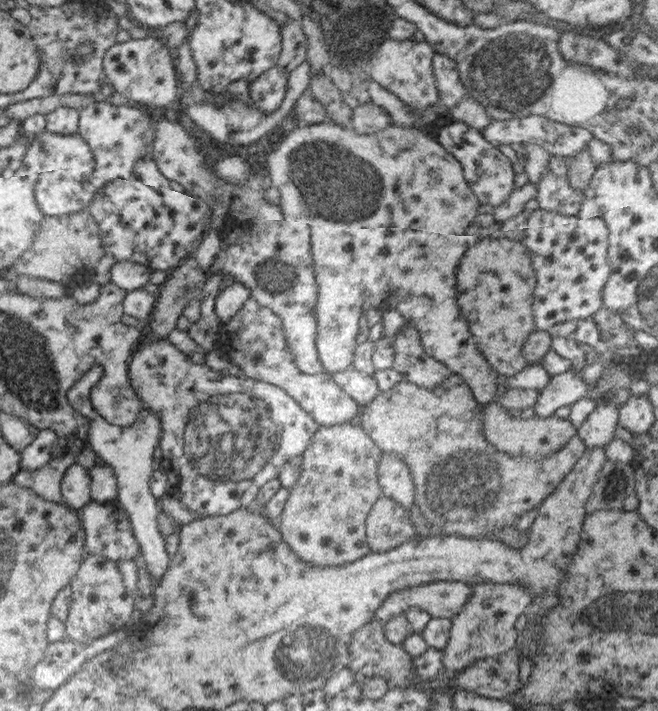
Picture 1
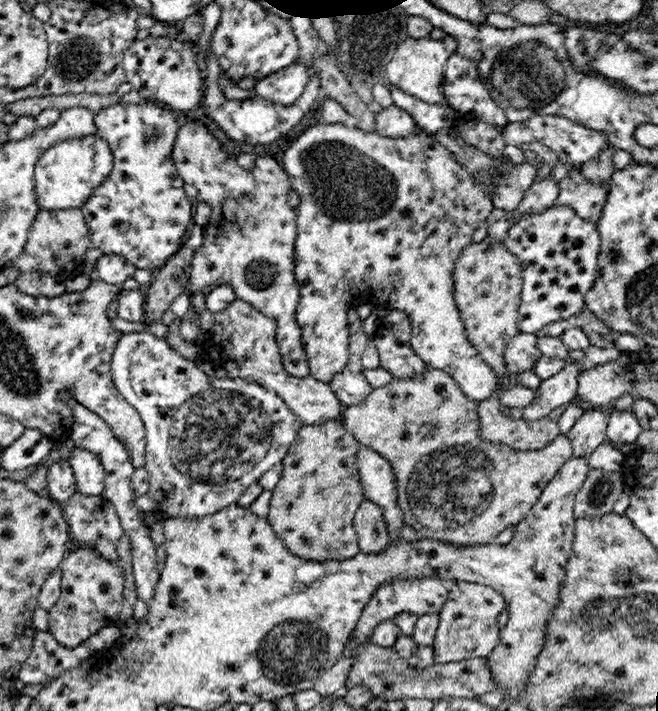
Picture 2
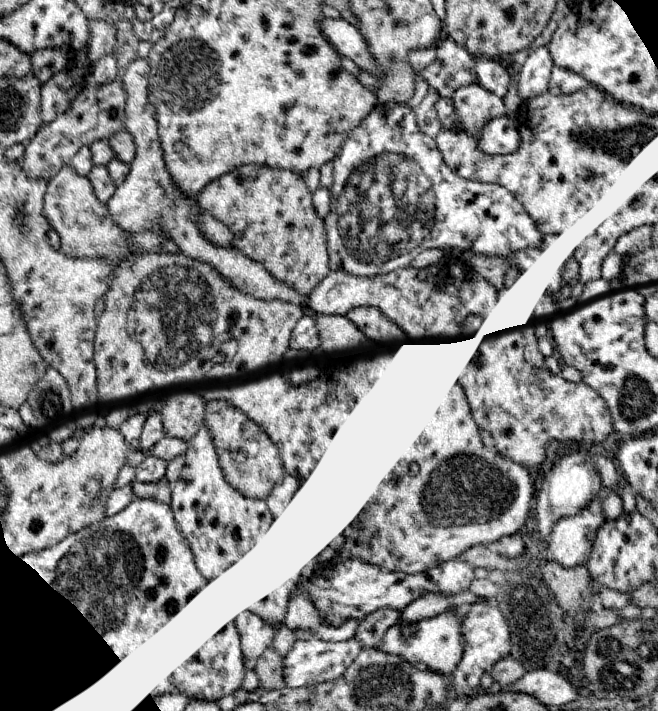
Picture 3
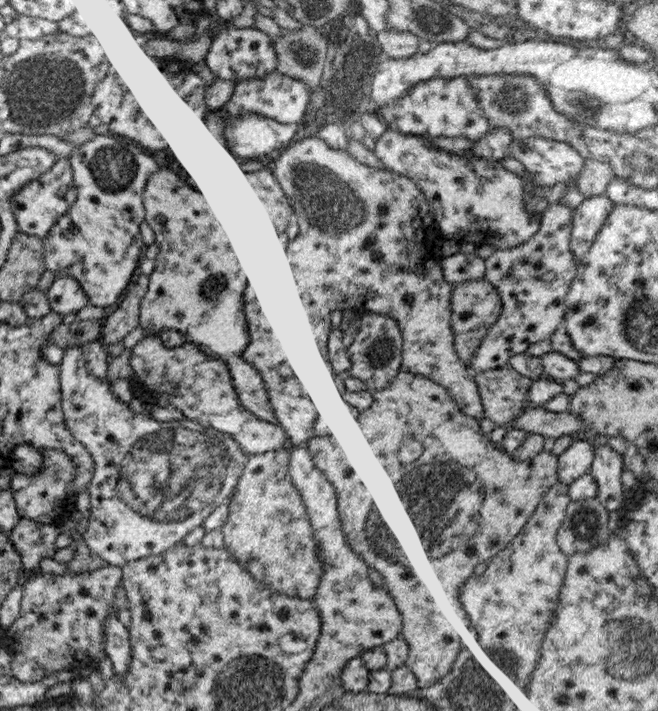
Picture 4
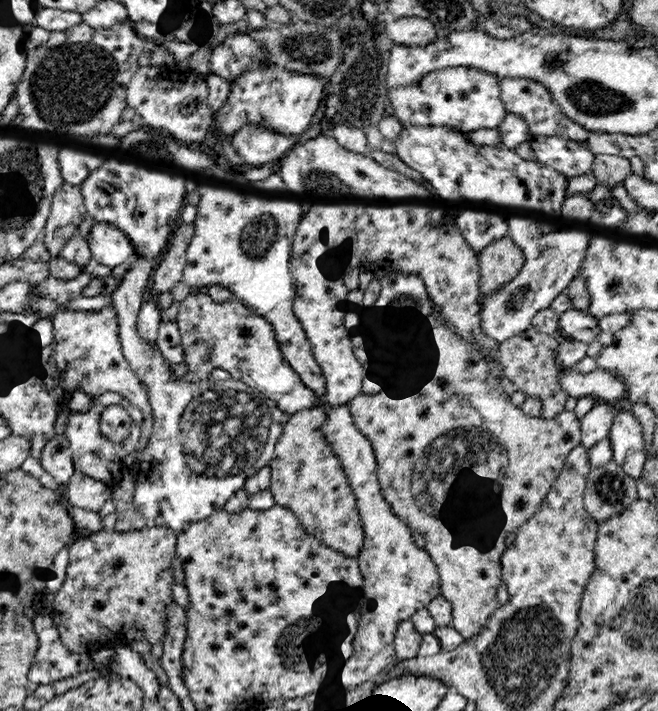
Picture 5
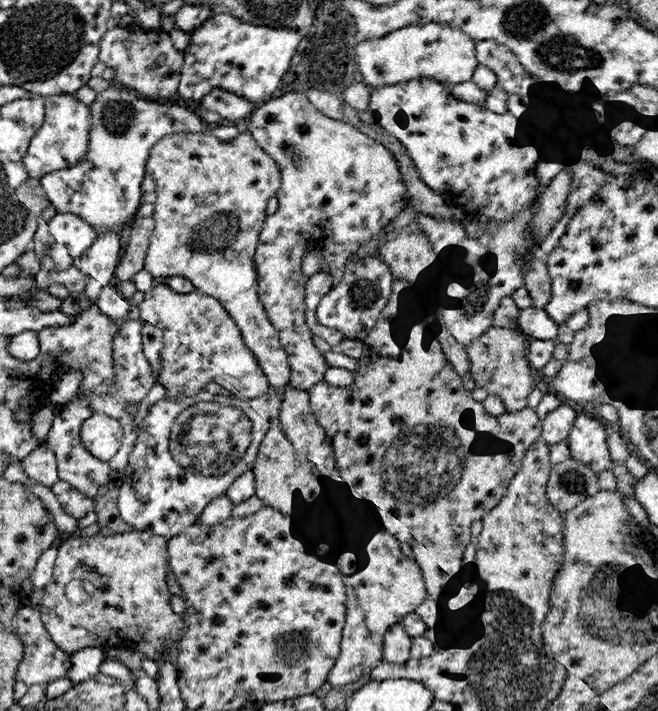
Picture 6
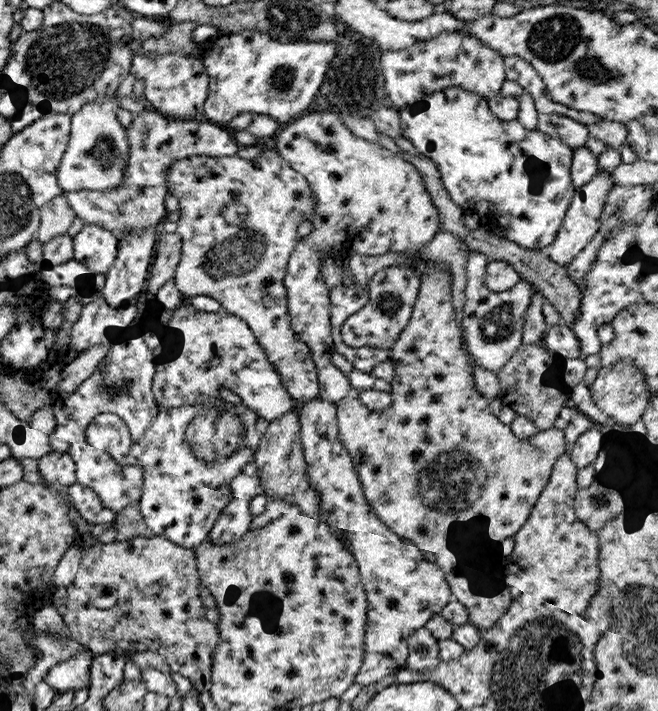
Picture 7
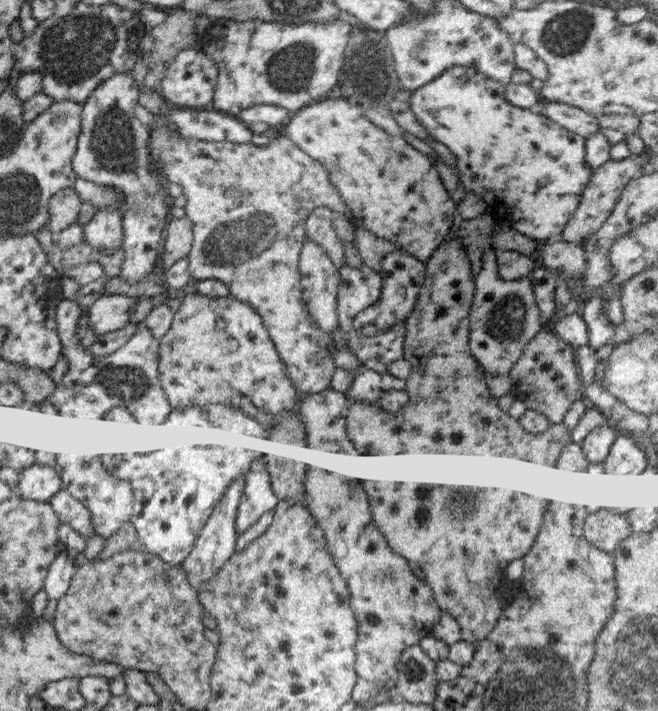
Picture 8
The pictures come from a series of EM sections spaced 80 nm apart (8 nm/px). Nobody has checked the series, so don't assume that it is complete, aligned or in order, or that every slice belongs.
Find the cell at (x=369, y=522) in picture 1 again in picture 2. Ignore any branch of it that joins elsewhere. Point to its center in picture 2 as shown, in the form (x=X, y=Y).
(x=369, y=524)

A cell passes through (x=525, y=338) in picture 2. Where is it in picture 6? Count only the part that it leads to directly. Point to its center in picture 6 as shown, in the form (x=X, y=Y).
(x=497, y=363)

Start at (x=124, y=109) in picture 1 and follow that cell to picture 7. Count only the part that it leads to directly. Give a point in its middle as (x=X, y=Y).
(x=154, y=142)

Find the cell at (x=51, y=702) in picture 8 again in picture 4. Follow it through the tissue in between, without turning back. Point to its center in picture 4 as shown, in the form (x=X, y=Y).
(x=3, y=691)

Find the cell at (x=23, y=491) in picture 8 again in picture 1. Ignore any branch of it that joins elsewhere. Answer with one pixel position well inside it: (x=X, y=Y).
(x=75, y=491)

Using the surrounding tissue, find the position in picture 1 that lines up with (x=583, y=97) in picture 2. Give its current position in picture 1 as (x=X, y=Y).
(x=568, y=93)

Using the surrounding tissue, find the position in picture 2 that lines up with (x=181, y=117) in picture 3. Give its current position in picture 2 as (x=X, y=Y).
(x=326, y=623)

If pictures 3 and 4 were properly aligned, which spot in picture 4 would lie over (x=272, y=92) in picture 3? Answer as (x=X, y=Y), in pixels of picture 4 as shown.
(x=190, y=626)

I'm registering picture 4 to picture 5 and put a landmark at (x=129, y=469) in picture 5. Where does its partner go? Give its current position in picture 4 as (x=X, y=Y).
(x=75, y=514)

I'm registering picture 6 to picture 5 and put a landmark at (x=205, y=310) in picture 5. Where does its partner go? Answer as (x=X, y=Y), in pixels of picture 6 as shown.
(x=167, y=299)

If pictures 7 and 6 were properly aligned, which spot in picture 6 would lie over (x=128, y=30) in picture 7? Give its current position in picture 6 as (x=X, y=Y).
(x=102, y=11)

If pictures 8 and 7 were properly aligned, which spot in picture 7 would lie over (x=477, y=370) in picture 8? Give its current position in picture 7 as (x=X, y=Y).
(x=467, y=379)

